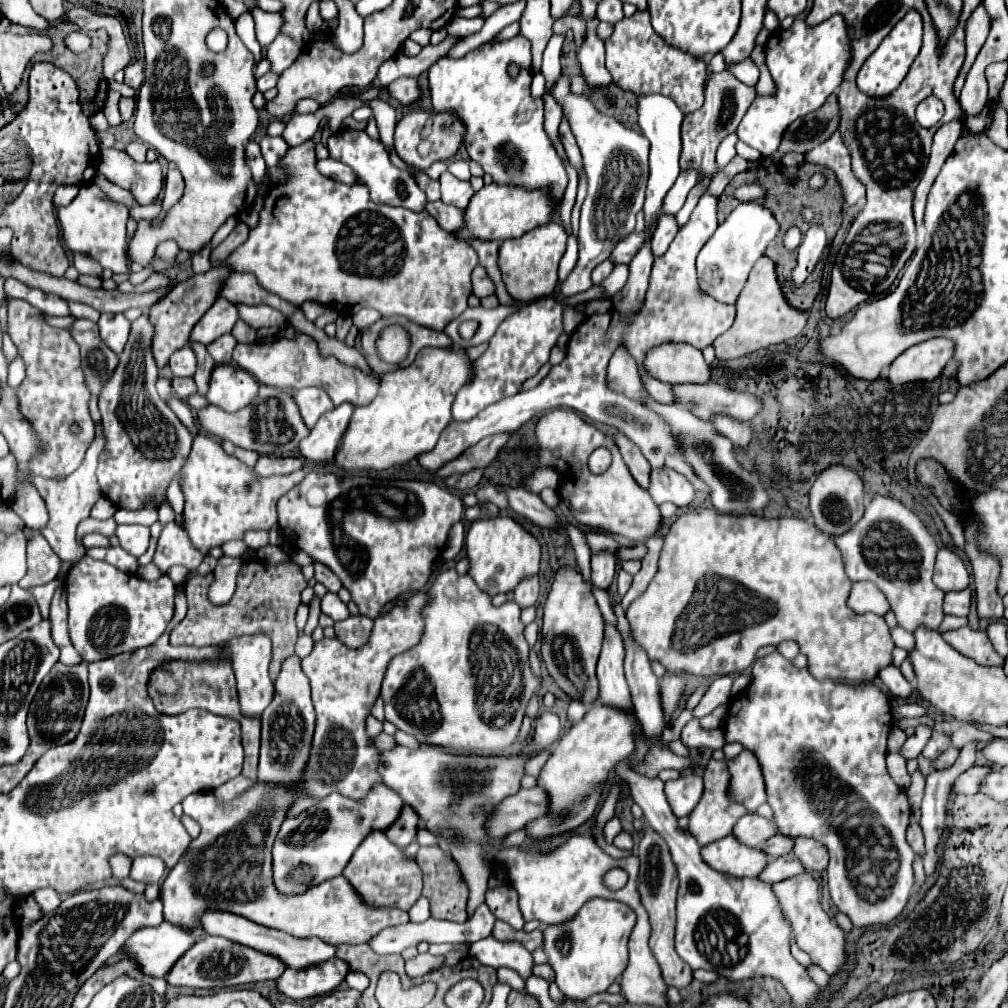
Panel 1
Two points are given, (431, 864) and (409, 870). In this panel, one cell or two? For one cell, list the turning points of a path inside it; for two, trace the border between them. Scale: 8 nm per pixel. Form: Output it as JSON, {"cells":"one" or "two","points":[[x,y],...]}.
{"cells":"two","points":[[416,859],[418,866],[420,866],[423,872],[423,890],[421,893],[422,898]]}

